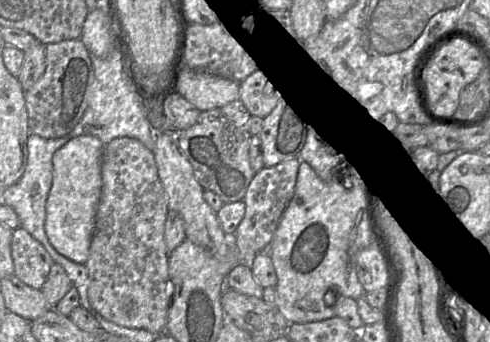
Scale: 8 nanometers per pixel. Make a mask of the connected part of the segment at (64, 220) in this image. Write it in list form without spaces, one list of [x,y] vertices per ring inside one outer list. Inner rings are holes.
[[[95,136],[69,140],[52,156],[52,185],[45,204],[44,230],[53,248],[67,259],[85,264],[95,228],[102,179],[101,159],[105,145]]]

